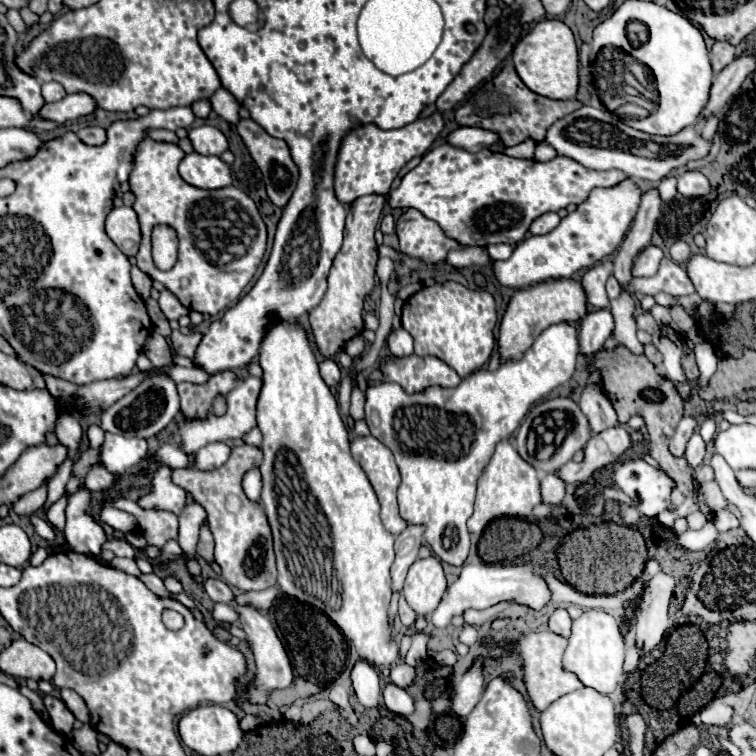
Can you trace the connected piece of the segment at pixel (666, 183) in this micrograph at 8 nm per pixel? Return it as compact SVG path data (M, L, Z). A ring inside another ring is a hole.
M672 174L672 176L666 176L666 178L660 182L658 190L660 190L662 200L664 200L664 202L670 202L670 200L676 196L676 176L674 176L674 174Z

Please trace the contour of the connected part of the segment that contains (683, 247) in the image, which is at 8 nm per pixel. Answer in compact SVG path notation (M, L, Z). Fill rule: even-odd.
M676 240L672 246L670 246L670 256L674 262L678 264L686 264L690 260L690 246L684 242L684 240Z

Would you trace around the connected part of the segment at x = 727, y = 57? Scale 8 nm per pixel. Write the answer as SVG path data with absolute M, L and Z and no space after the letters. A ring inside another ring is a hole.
M716 40L714 46L710 48L710 58L712 58L712 68L714 68L714 72L720 72L726 64L730 64L730 62L736 58L734 46L728 44L728 42Z

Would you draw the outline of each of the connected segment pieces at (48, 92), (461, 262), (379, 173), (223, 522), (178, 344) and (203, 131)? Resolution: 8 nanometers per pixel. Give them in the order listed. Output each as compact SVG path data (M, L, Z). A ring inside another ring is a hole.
M56 82L42 84L42 98L44 98L46 102L58 102L58 100L62 100L64 96L66 96L66 90L64 90L60 84L56 84Z
M464 248L464 250L450 250L448 264L452 266L486 266L490 262L486 248Z
M434 112L428 118L420 118L396 130L382 130L374 124L366 124L350 130L342 140L338 152L336 180L334 180L336 198L342 204L350 204L364 194L388 194L390 184L398 176L400 168L414 156L424 156L442 128L444 128L442 114Z
M234 448L228 462L218 470L212 472L200 472L194 468L172 470L174 484L182 486L208 514L208 524L216 542L214 560L222 570L224 582L240 590L266 590L276 584L276 560L266 514L258 502L246 500L246 494L240 486L242 474L258 458L262 458L262 454L256 448Z
M172 330L172 336L170 336L170 346L176 354L180 356L186 356L186 358L192 358L194 352L196 352L196 346L200 344L202 340L202 334L198 332L192 332L188 336L184 336L180 330Z
M210 124L188 130L188 138L192 140L194 150L204 156L220 156L224 150L228 150L226 136Z

